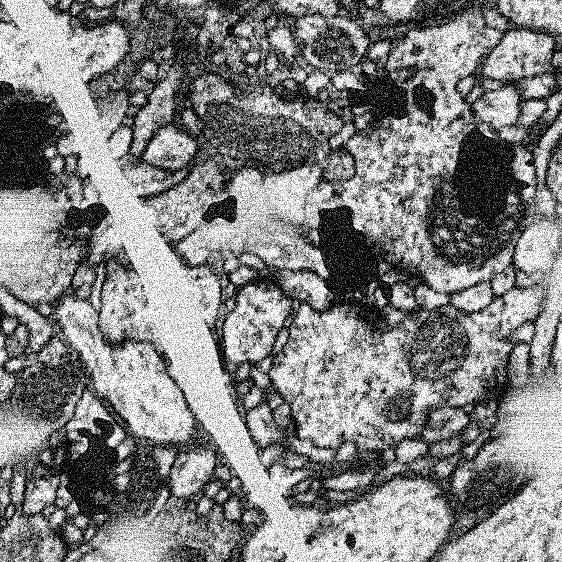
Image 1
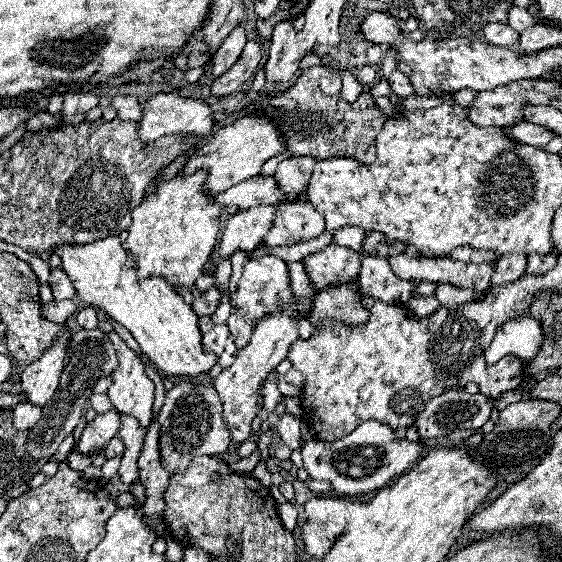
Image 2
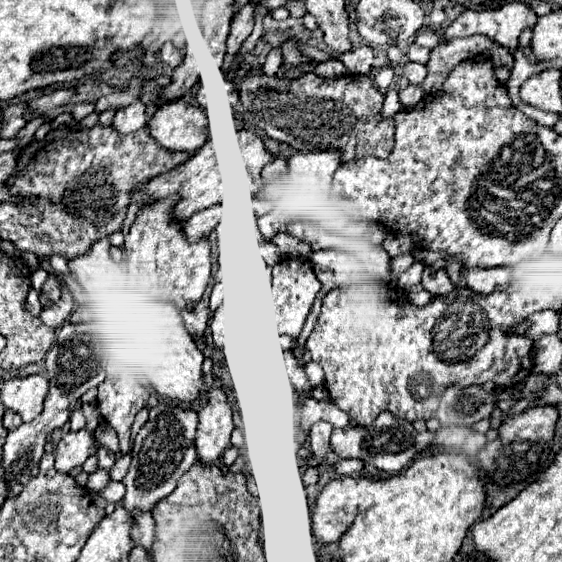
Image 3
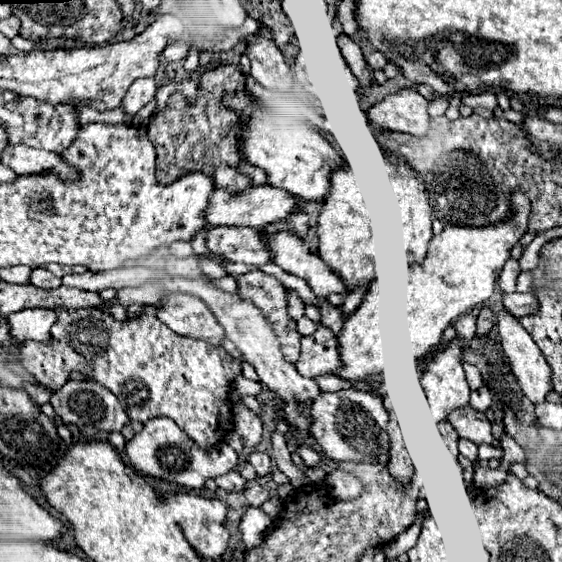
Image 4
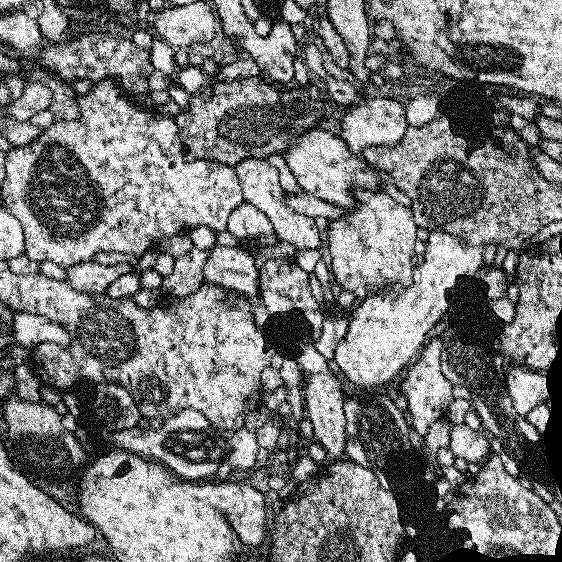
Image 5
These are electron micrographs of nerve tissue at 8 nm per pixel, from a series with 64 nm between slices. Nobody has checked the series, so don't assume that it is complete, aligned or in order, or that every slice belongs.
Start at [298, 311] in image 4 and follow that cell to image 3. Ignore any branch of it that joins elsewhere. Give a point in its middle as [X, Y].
[271, 253]

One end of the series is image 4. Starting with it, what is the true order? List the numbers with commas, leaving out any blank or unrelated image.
4, 2, 5, 3, 1

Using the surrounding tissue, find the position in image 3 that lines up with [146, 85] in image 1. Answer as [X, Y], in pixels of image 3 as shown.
[164, 61]

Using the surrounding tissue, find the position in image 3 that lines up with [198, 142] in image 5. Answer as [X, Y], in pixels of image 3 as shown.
[375, 140]

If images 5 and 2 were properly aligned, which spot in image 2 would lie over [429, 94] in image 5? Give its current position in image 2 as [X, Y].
[123, 92]

